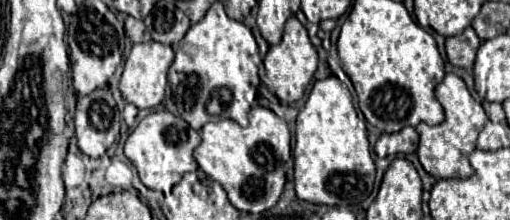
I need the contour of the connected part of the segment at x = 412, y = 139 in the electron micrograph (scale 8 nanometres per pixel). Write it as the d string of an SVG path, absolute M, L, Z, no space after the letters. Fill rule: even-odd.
M407 126L397 134L383 134L381 140L375 144L375 152L379 156L395 156L395 154L411 154L417 150L419 134L415 128Z

